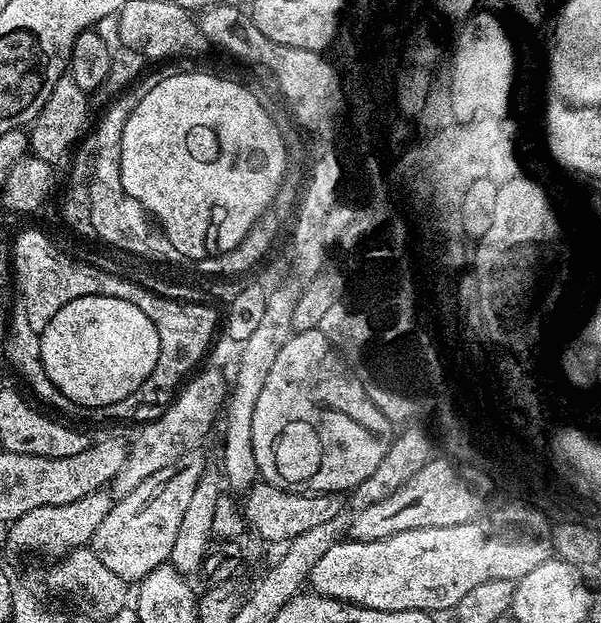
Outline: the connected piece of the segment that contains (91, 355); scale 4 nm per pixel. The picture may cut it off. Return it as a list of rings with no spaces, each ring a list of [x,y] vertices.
[[[85,296],[63,305],[39,333],[49,380],[81,409],[123,401],[147,381],[159,358],[159,337],[139,305],[118,297]]]

